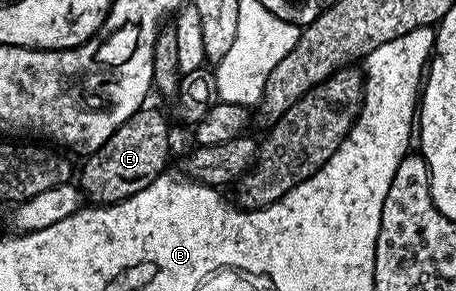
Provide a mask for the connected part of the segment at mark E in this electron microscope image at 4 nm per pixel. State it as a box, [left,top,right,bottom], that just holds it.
[79,108,169,204]

